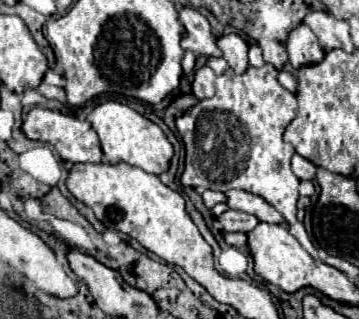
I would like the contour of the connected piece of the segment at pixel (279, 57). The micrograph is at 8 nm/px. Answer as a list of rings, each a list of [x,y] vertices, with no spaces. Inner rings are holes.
[[[259,40],[259,46],[263,48],[263,58],[265,62],[273,64],[277,70],[283,68],[283,64],[287,62],[287,52],[285,46],[277,40]]]

